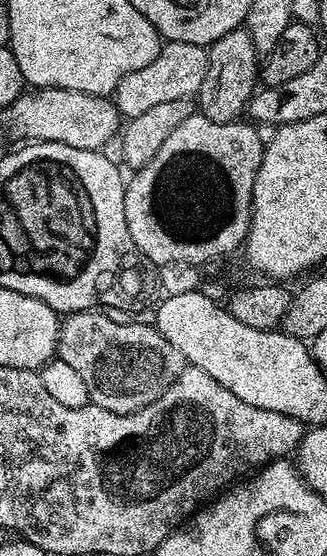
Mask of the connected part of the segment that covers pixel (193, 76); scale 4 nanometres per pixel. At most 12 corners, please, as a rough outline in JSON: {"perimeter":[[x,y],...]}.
{"perimeter":[[165,41],[117,84],[122,118],[196,98],[209,51]]}

